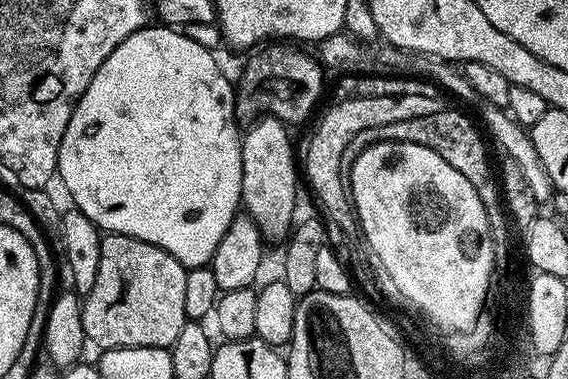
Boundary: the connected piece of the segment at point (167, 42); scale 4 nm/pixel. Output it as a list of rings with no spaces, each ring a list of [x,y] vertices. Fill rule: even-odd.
[[[144,27],[138,29],[133,35],[129,35],[129,39],[125,39],[125,43],[121,43],[114,51],[113,55],[109,55],[109,59],[105,59],[105,63],[101,63],[101,67],[97,71],[97,75],[93,75],[93,79],[85,91],[81,95],[81,99],[75,104],[73,115],[69,119],[69,127],[65,127],[65,135],[61,139],[61,147],[59,148],[59,168],[57,170],[58,180],[63,180],[63,185],[67,188],[67,193],[71,196],[70,204],[74,208],[80,209],[82,213],[89,218],[100,230],[107,233],[120,233],[121,235],[129,235],[141,239],[145,243],[153,243],[157,247],[161,247],[165,251],[169,251],[169,255],[173,255],[173,259],[177,259],[181,264],[187,266],[188,269],[195,269],[199,265],[207,265],[212,255],[217,251],[217,243],[221,243],[221,239],[225,235],[225,231],[229,231],[229,223],[237,216],[241,209],[241,147],[242,140],[237,139],[241,129],[238,129],[237,118],[235,115],[235,94],[236,86],[229,78],[223,74],[221,66],[215,62],[216,54],[210,49],[201,47],[201,43],[193,43],[193,39],[187,37],[186,32],[180,31],[175,27],[158,27],[159,29],[151,29],[152,27]]]

